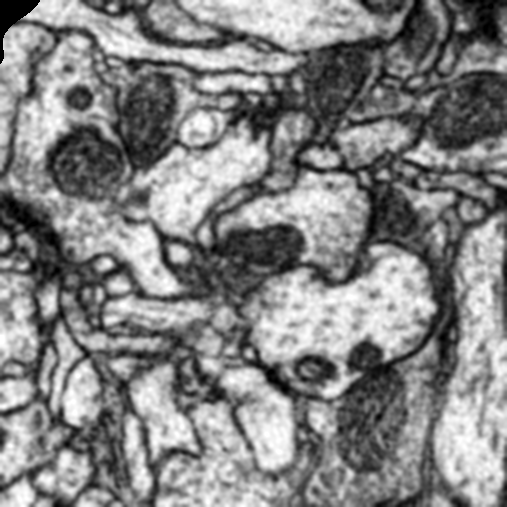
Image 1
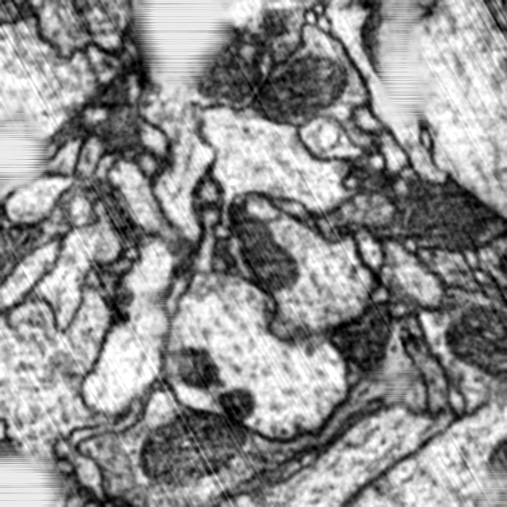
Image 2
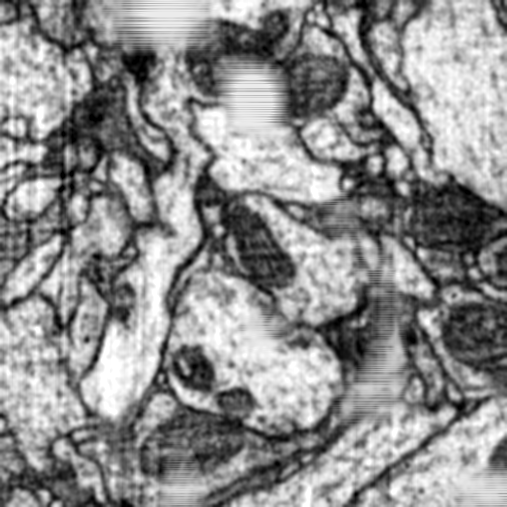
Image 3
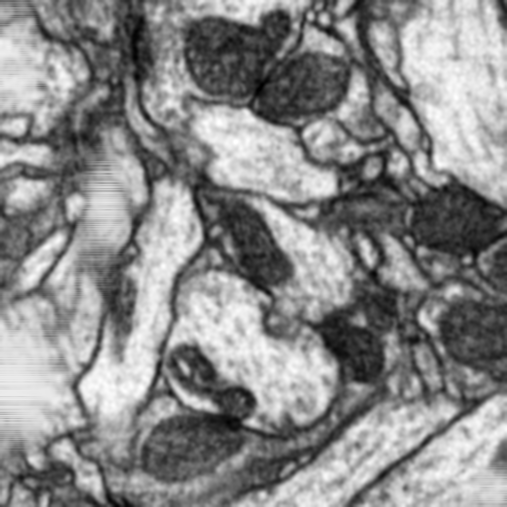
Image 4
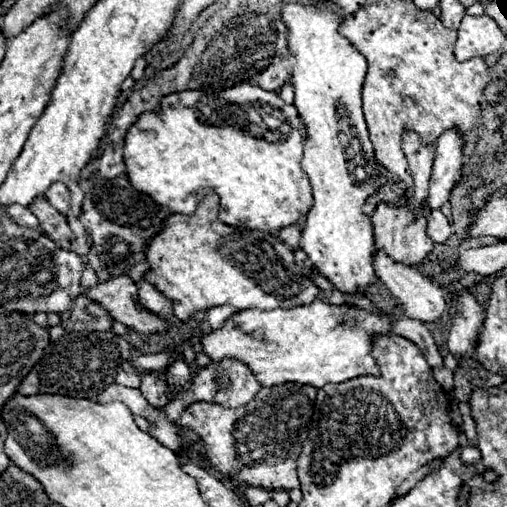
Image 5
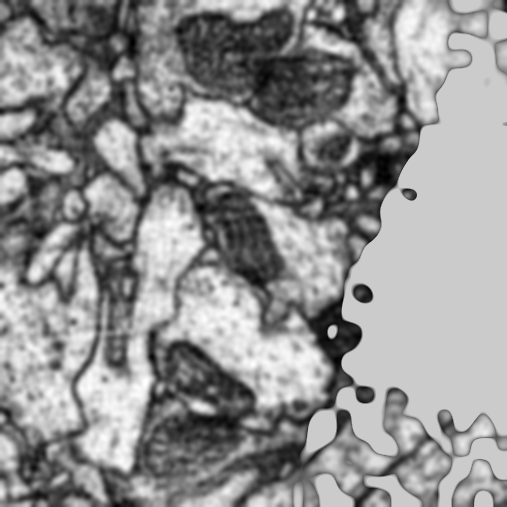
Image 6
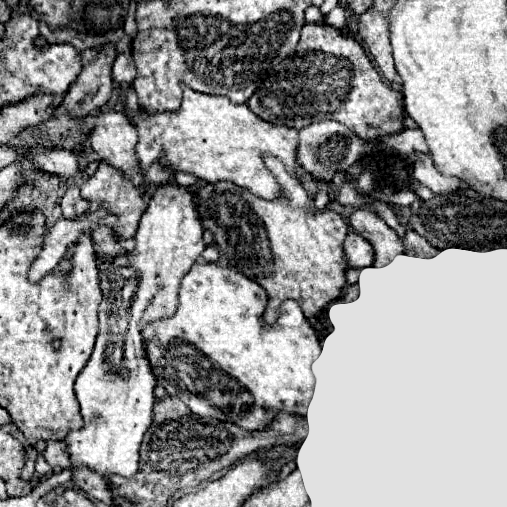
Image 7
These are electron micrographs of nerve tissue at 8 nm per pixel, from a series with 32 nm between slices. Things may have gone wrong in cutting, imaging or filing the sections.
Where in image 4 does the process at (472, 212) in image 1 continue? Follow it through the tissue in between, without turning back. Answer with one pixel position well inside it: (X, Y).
(413, 389)

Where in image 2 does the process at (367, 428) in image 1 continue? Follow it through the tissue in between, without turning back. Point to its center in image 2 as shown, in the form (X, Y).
(174, 459)

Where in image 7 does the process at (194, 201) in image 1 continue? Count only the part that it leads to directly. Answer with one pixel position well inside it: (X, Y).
(216, 141)

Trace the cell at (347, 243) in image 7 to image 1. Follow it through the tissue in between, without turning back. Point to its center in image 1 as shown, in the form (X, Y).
(319, 157)

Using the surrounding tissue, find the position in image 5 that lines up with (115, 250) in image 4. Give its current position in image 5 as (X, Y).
(382, 202)

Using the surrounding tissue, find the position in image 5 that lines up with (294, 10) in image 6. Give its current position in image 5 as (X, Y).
(313, 493)

